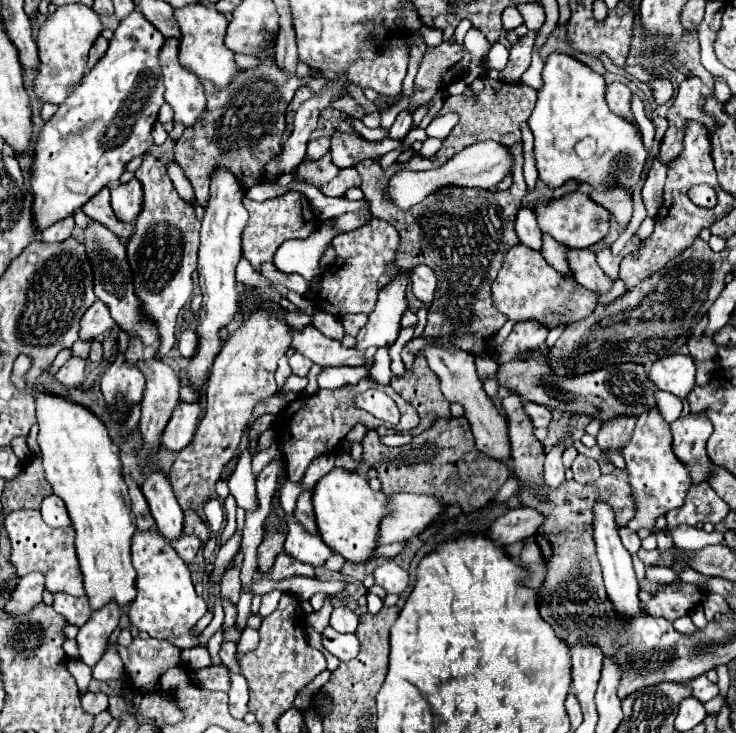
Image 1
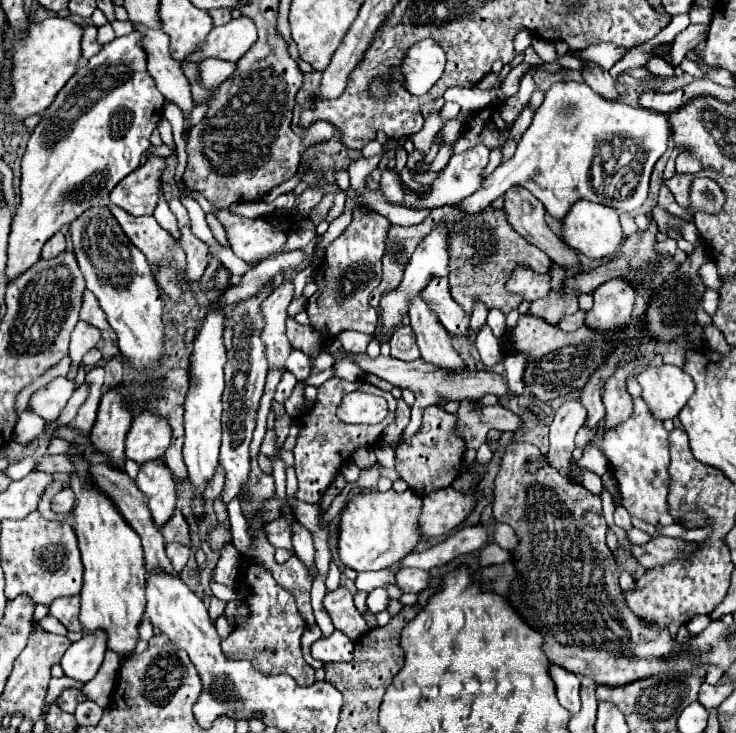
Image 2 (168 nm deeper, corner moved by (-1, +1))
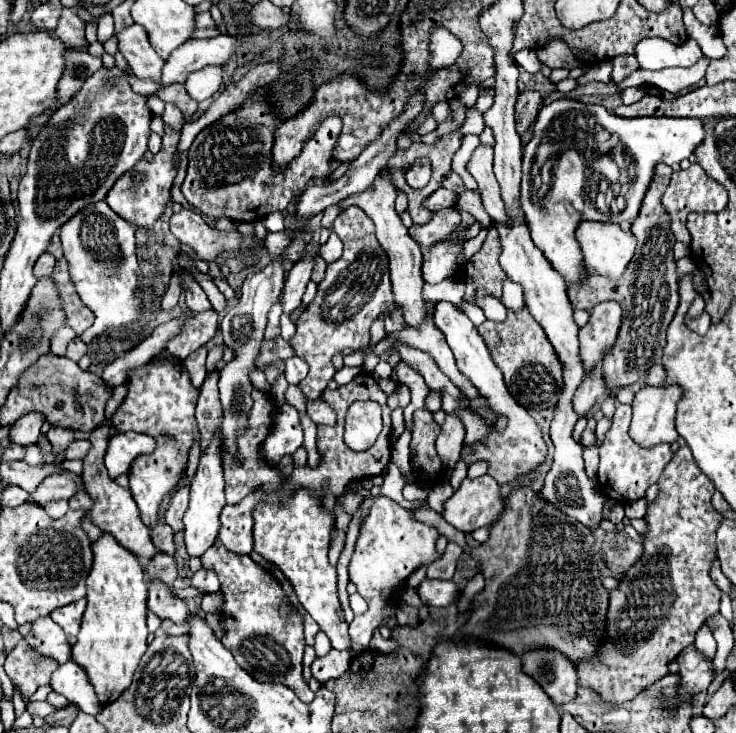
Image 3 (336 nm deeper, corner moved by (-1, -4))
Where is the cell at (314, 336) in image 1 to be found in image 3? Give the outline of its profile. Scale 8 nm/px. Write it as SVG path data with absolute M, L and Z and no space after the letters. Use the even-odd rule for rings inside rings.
M429 390L427 400L425 400L425 408L431 410L431 412L437 412L437 410L441 410L441 406L443 406L441 392L439 390Z

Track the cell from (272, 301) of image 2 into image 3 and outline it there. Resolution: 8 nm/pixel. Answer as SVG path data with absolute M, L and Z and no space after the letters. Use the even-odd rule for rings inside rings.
M307 252L307 258L299 260L287 274L287 280L283 286L283 298L281 298L281 306L283 306L285 314L289 314L291 310L301 306L301 296L305 292L307 282L311 280L313 256L315 256L315 252Z

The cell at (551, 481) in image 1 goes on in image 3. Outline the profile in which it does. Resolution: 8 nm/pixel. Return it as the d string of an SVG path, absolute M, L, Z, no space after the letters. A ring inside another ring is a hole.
M597 366L593 372L585 374L583 382L579 384L575 396L573 396L573 410L575 414L581 418L581 416L587 416L589 410L595 406L597 398L601 398L601 394L605 392L605 386L603 386L603 376L601 376L601 366Z

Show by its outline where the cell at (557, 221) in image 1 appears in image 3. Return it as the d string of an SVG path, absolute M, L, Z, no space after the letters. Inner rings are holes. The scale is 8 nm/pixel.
M583 220L575 230L585 266L601 276L617 278L627 268L635 252L635 236L623 232L619 224Z

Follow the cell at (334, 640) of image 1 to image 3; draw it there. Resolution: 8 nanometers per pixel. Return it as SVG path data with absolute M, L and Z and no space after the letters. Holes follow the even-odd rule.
M333 648L329 654L315 658L315 662L311 664L313 678L317 678L323 684L325 680L331 680L331 678L345 674L349 670L351 658L353 658L351 650L335 650Z

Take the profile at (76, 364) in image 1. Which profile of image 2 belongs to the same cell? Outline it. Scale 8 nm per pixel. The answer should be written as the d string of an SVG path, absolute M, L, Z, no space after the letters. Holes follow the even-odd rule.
M57 377L31 397L29 409L45 421L55 421L73 395L73 387L73 381L69 381L67 377Z

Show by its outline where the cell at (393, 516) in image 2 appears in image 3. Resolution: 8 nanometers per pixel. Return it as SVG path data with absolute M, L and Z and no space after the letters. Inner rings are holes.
M377 496L369 508L367 518L361 524L355 552L349 562L349 578L357 586L357 592L365 598L369 604L369 610L365 614L359 614L353 618L349 626L351 642L357 652L363 648L369 648L369 640L373 636L373 630L381 624L381 608L389 602L395 602L403 590L403 580L421 564L431 564L439 558L435 550L435 542L439 538L439 532L419 522L413 516L413 510L401 508L395 500L387 496Z

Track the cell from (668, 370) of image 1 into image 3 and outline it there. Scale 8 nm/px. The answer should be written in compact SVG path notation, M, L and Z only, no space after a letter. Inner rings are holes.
M679 384L641 386L633 400L633 422L629 434L637 444L649 448L659 442L675 442L675 410L683 398Z

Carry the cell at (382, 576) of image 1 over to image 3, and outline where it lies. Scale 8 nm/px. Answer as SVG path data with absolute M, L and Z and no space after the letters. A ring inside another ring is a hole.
M423 578L417 586L417 594L427 606L447 606L457 596L457 586L451 580L429 580Z

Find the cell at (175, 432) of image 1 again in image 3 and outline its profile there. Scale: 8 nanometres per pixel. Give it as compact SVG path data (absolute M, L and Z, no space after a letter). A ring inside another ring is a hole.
M117 432L109 440L109 448L105 454L105 466L109 470L109 476L117 478L123 472L129 472L133 460L137 456L153 452L157 442L153 436L141 434L141 432Z

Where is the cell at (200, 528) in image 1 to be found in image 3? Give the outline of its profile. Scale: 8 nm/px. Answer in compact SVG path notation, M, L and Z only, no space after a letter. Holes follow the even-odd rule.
M159 522L155 528L153 528L153 534L151 534L151 538L153 538L153 544L163 552L169 552L169 554L173 554L175 552L175 542L173 542L173 530L165 524L165 522Z

